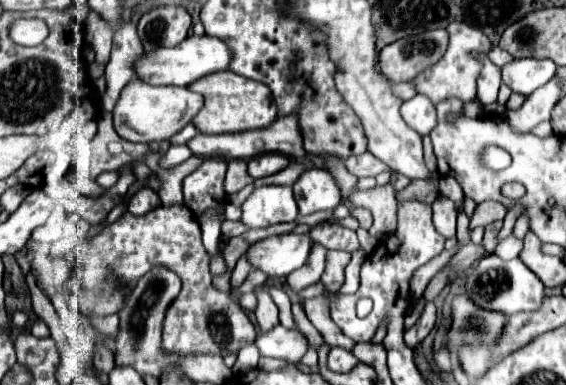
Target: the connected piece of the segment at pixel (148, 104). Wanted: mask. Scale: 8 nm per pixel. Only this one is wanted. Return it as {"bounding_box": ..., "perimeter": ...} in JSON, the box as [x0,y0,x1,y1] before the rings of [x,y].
{"bounding_box":[114,80,204,142],"perimeter":[[[132,80],[122,90],[114,108],[114,130],[128,142],[160,142],[172,138],[202,110],[204,96],[180,86],[152,86],[144,80]]]}

